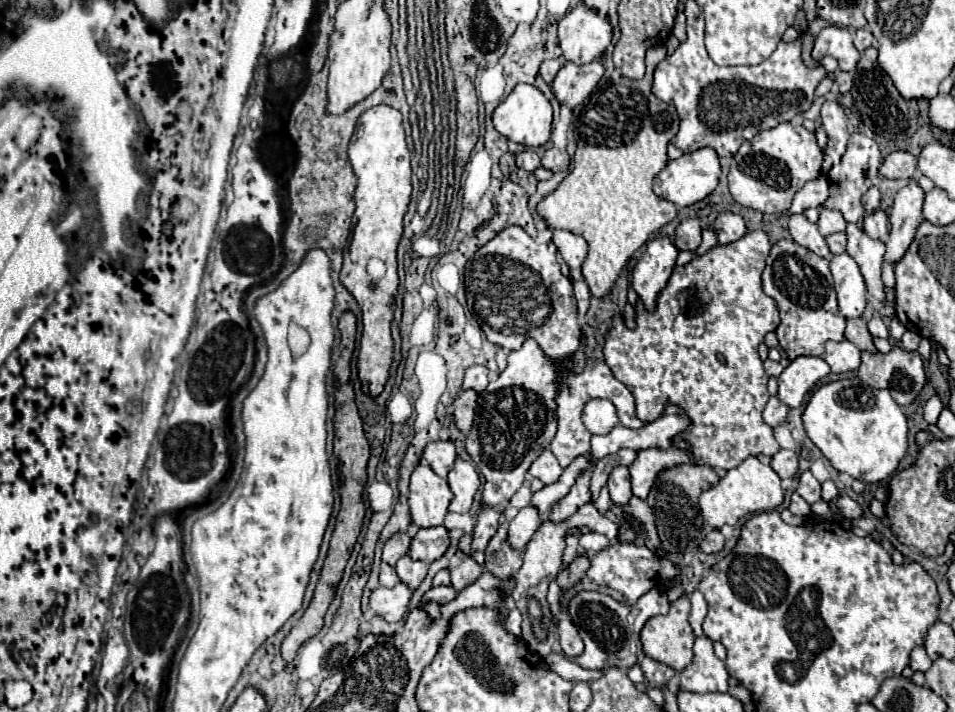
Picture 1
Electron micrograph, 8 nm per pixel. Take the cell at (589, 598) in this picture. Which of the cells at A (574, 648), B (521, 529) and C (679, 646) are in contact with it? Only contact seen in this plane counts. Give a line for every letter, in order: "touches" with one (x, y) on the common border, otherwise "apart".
A: touches (578, 634)
B: apart
C: touches (646, 622)

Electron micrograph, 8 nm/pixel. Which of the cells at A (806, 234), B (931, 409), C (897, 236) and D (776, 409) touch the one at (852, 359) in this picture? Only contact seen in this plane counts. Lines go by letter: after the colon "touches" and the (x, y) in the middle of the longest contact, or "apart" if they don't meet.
A: apart
B: apart
C: apart
D: apart

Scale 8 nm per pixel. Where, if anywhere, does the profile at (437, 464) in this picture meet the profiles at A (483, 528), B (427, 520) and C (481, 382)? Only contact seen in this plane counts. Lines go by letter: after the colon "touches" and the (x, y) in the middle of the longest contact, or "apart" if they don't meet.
A: apart
B: touches (432, 469)
C: apart

